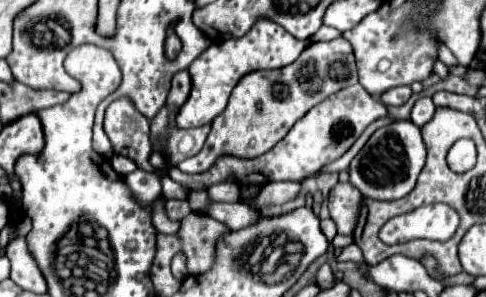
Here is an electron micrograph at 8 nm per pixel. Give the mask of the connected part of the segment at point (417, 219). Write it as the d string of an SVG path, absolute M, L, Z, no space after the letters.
M429 204L415 212L391 218L379 231L380 239L394 239L394 244L419 238L449 240L459 226L457 212L447 204Z

